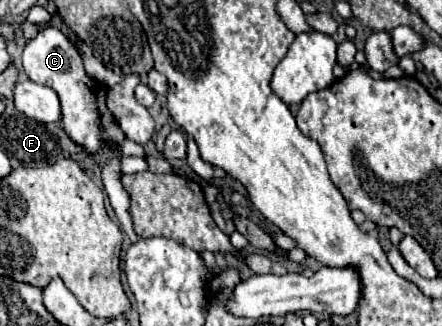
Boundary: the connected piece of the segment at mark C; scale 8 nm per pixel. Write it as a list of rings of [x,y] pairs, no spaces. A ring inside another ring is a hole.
[[[47,27],[39,31],[27,45],[21,57],[25,75],[41,85],[49,85],[61,99],[61,125],[65,133],[85,147],[89,153],[97,153],[101,149],[101,143],[105,145],[121,145],[125,135],[115,123],[113,115],[109,113],[105,105],[105,91],[107,87],[101,83],[95,83],[91,77],[87,77],[83,69],[83,61],[75,49],[75,45],[55,27]],[[103,97],[103,103],[101,103]]]

